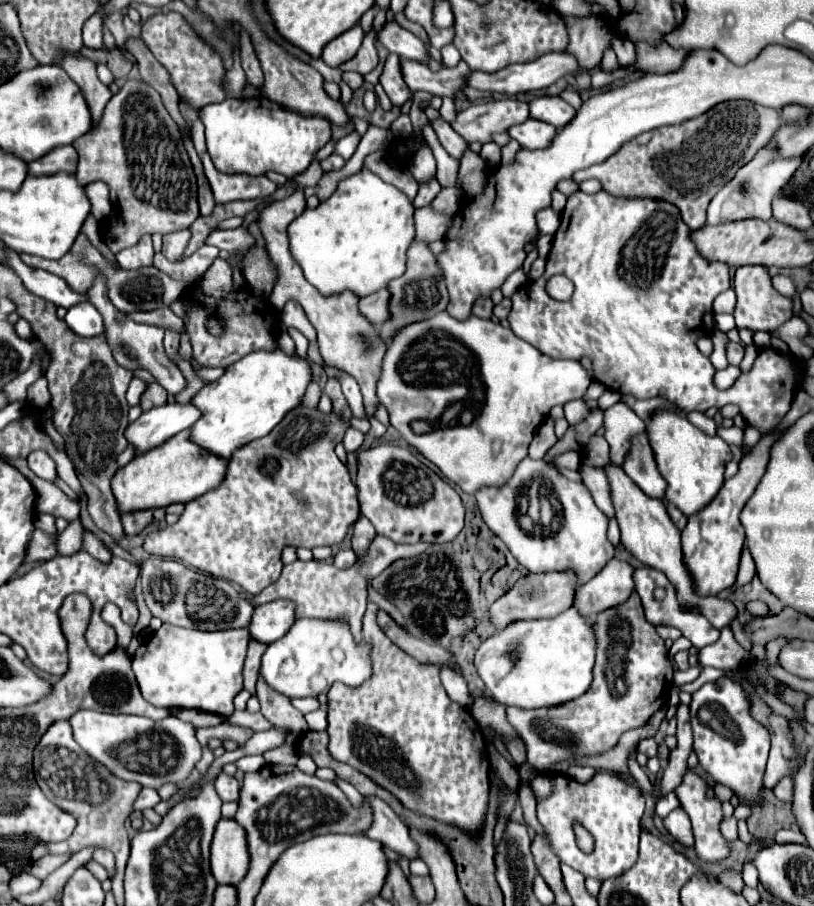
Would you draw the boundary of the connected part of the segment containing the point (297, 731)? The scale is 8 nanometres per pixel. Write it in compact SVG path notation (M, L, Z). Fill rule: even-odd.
M258 677L256 685L256 697L260 699L260 713L276 727L288 727L294 735L302 735L308 731L304 715L292 707L288 697L282 697L278 691L270 689L262 677Z

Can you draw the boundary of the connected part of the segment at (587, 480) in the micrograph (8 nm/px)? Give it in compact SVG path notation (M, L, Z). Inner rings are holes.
M580 467L584 485L594 497L594 503L604 511L606 517L614 517L614 505L610 503L610 485L606 481L606 471L602 467Z

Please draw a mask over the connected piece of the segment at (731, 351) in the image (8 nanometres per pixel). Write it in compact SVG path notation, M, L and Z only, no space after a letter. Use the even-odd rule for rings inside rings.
M728 343L728 363L738 367L742 357L744 357L744 345L742 343Z

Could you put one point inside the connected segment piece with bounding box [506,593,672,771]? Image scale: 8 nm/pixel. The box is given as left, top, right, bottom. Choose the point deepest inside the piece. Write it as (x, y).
(593, 723)

